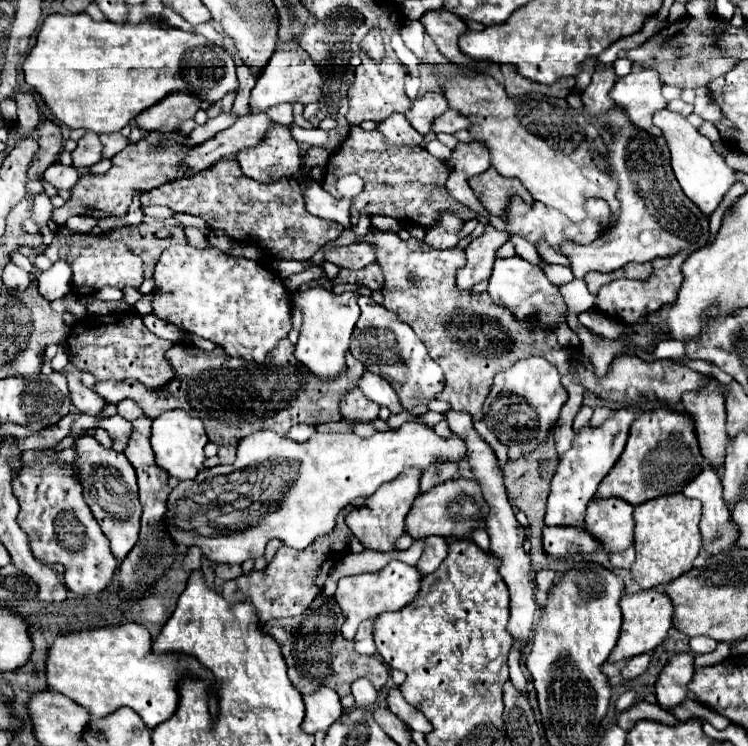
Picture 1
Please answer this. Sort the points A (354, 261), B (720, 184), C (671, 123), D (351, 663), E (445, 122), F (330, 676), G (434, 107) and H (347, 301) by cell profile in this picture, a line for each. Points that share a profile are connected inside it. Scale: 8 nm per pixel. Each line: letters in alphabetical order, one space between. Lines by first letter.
A
B C
D F
E
G
H

